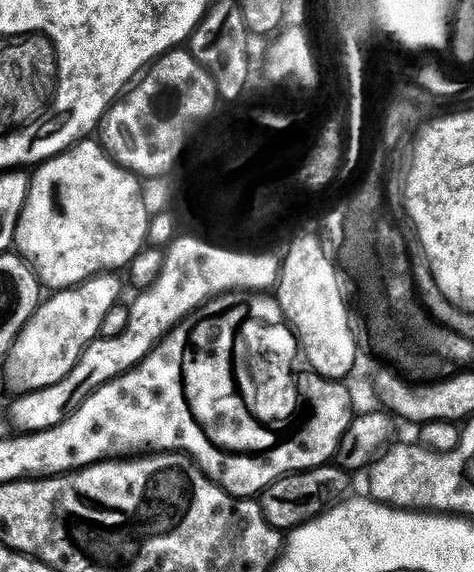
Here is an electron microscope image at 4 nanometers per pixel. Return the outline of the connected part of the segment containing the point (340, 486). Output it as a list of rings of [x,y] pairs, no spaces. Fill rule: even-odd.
[[[339,466],[311,468],[305,472],[289,472],[281,480],[275,480],[259,497],[259,504],[266,518],[281,532],[291,533],[293,528],[300,528],[316,520],[329,508],[336,507],[349,495],[348,487],[353,478]],[[348,492],[348,493],[347,493]]]

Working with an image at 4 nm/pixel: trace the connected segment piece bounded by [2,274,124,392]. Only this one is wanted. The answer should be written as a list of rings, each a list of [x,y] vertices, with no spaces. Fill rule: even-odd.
[[[116,274],[91,276],[73,288],[57,291],[43,301],[40,309],[30,318],[22,334],[16,339],[2,368],[10,383],[37,392],[54,386],[74,370],[78,358],[101,335],[100,327],[108,320],[112,307],[120,300],[124,284]]]

